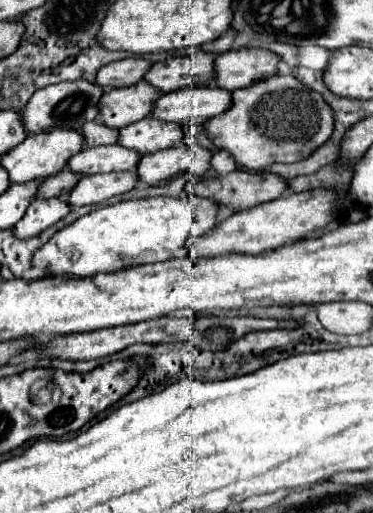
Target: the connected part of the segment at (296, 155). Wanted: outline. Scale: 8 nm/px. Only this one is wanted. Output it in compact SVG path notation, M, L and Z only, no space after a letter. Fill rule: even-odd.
M272 76L252 86L232 92L230 108L204 122L204 130L216 148L226 148L238 166L254 172L268 170L272 164L292 164L306 160L318 146L322 146L334 128L334 114L324 98L288 76Z

